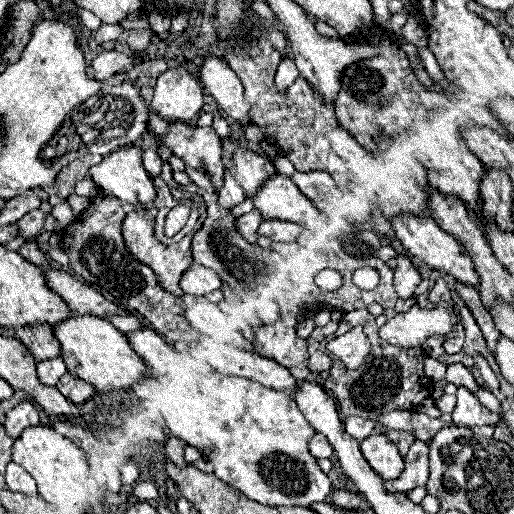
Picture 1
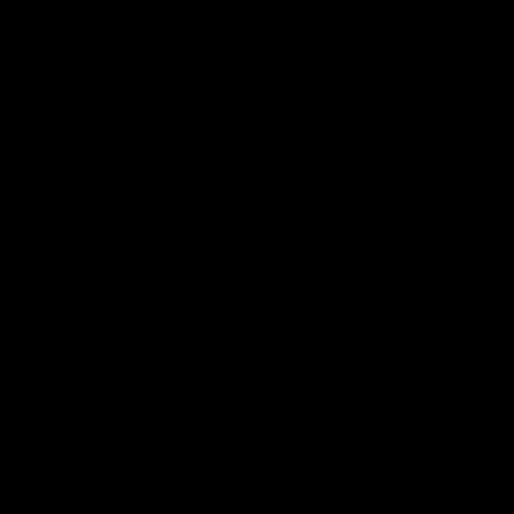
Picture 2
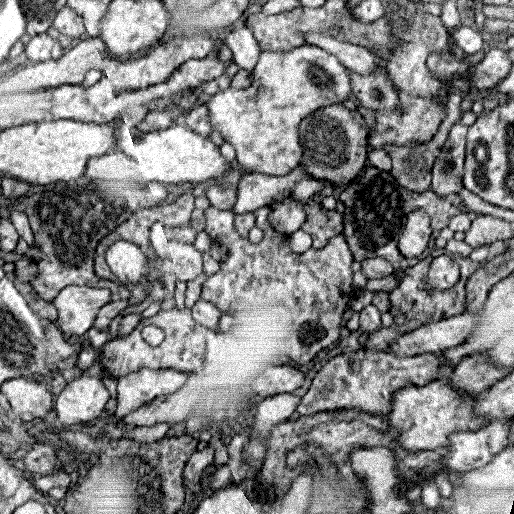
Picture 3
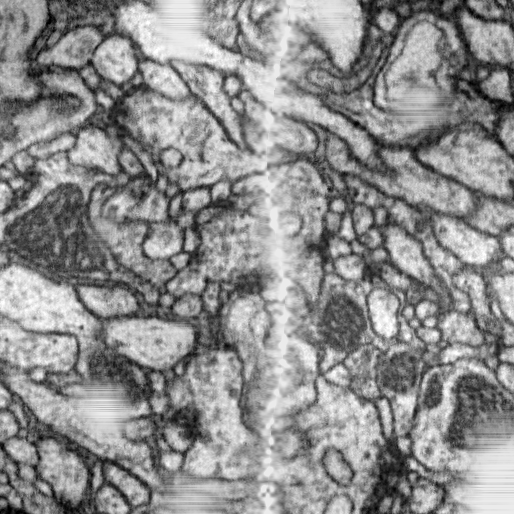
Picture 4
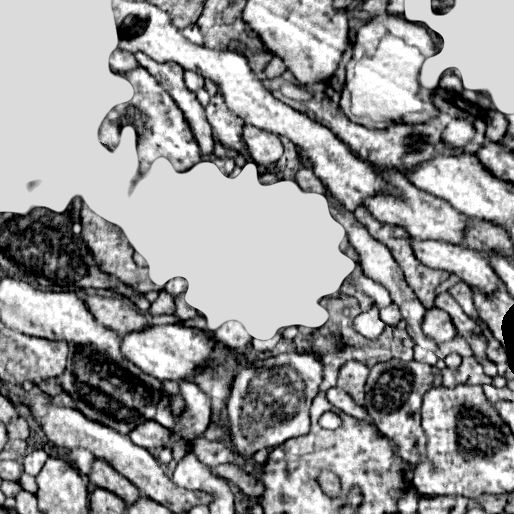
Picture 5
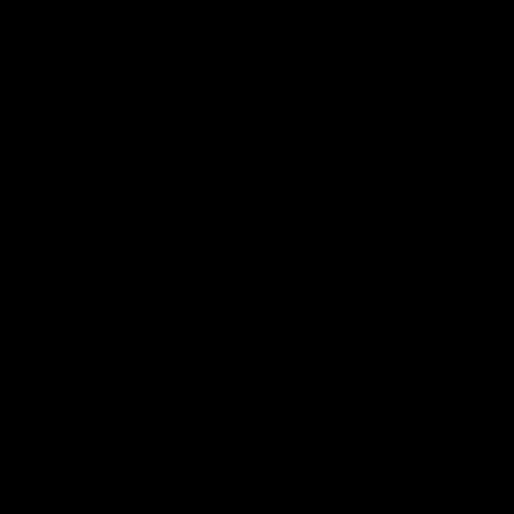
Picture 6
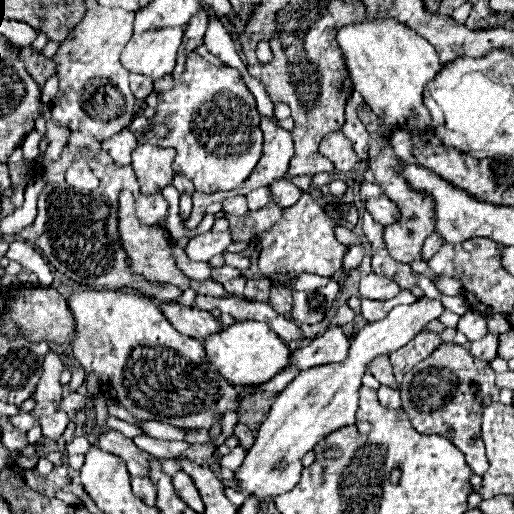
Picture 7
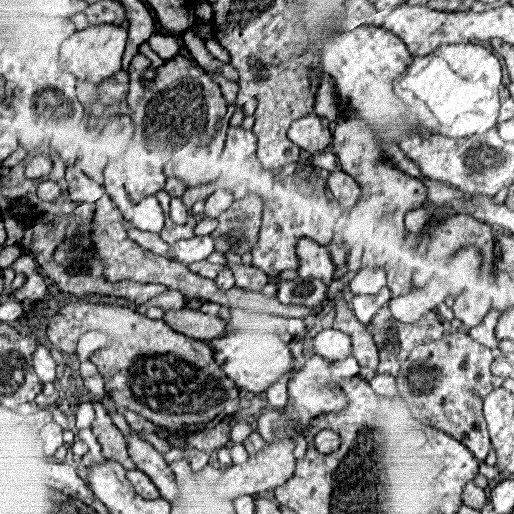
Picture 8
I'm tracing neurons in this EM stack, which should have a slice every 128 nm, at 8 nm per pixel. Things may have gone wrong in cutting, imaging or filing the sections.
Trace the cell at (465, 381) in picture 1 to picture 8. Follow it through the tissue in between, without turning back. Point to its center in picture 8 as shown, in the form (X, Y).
(470, 309)

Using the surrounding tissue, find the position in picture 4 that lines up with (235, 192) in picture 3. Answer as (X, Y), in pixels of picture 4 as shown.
(196, 319)

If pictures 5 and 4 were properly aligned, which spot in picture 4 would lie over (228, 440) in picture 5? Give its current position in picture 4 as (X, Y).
(235, 437)

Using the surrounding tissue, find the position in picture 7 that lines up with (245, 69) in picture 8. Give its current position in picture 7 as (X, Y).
(298, 72)

